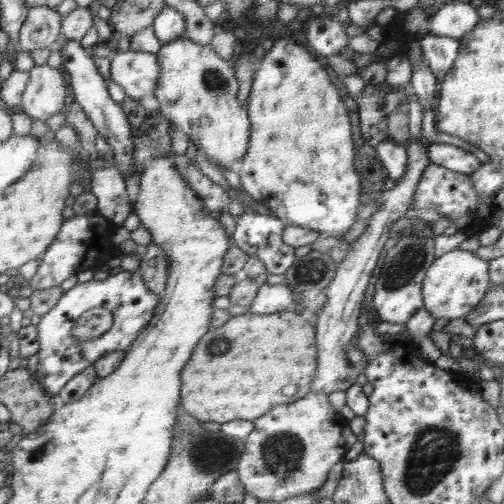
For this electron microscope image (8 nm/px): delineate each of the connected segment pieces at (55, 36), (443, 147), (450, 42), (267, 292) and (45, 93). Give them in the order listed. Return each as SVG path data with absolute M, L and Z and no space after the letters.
M37 6L31 8L29 17L21 30L22 51L32 51L53 48L61 37L65 16L56 7Z
M432 143L427 152L432 163L462 174L471 175L482 165L477 156L452 144Z
M429 32L418 41L420 48L422 48L423 59L426 60L438 82L442 82L446 74L450 72L458 55L459 39L436 36Z
M264 283L250 303L248 312L252 314L274 314L286 311L293 304L294 292L286 285L268 285Z
M48 64L36 65L31 70L31 81L24 93L23 110L35 119L48 120L66 108L68 84L62 69Z

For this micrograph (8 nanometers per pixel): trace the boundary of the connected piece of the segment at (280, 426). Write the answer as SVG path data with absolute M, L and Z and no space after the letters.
M310 391L304 398L292 404L284 404L280 408L272 408L268 416L260 416L260 420L253 422L252 433L245 440L246 450L240 456L236 466L245 494L254 496L265 503L270 501L279 503L298 494L311 493L326 482L330 468L346 454L346 448L344 448L346 440L340 434L346 422L340 418L336 408L332 408L332 405L328 403L328 395L328 393Z

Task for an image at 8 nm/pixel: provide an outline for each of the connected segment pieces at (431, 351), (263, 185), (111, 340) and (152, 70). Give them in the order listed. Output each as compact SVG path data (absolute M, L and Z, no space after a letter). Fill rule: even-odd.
M420 308L416 311L414 316L411 316L406 323L406 330L410 334L410 338L413 344L418 344L422 356L426 356L433 363L436 364L438 368L445 368L445 370L458 371L461 369L460 363L457 358L443 356L440 349L434 345L429 336L432 332L432 326L436 322L436 317L432 316L425 308Z
M282 37L271 43L264 54L246 107L247 115L251 116L252 134L239 171L241 189L264 204L285 225L300 225L324 237L343 238L342 234L354 224L360 206L360 178L354 172L354 144L346 106L324 66L304 46Z
M140 269L134 272L123 270L121 273L109 275L102 281L79 283L66 291L60 302L45 314L38 324L41 349L38 353L37 375L44 382L44 386L47 386L48 394L54 398L58 395L59 398L60 392L71 383L72 379L86 371L88 367L94 366L106 354L120 349L130 351L134 347L135 340L154 322L162 299L162 295L148 288ZM96 307L111 310L115 314L115 325L98 338L78 340L72 334L77 320Z
M128 50L116 52L112 59L111 78L134 99L157 94L163 74L159 56L152 52Z

